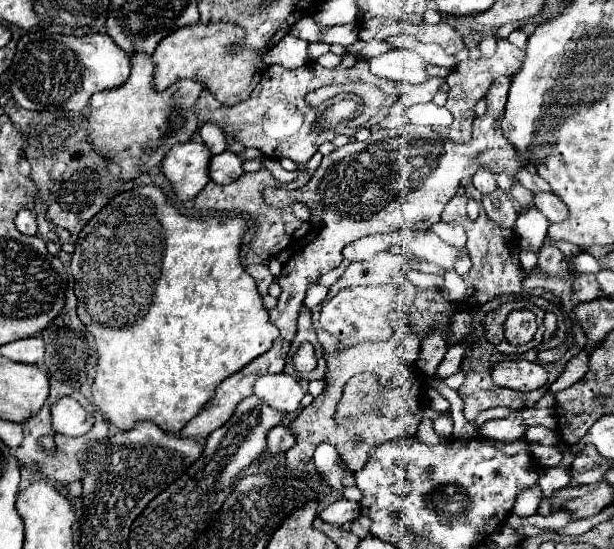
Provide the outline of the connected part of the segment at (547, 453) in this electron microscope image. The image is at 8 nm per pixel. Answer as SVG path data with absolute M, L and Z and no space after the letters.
M523 439L523 441L529 445L531 455L535 455L535 461L537 461L541 467L555 467L555 465L561 463L563 455L561 455L561 451L559 451L557 447L545 447L545 445L541 445L541 443L527 441L527 439Z

